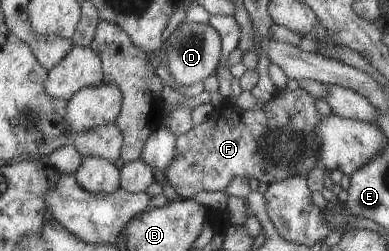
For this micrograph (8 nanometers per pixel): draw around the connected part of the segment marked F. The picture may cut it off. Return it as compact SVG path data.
M300 87L293 91L285 88L280 91L279 95L274 94L265 104L258 104L252 110L244 110L236 104L223 100L213 108L213 112L204 122L177 137L174 157L166 168L165 176L182 200L191 199L201 190L224 191L233 176L256 178L259 182L266 182L270 185L272 182L278 182L278 180L284 180L296 174L307 177L312 168L320 165L322 138L317 133L320 118L318 118L314 96Z

